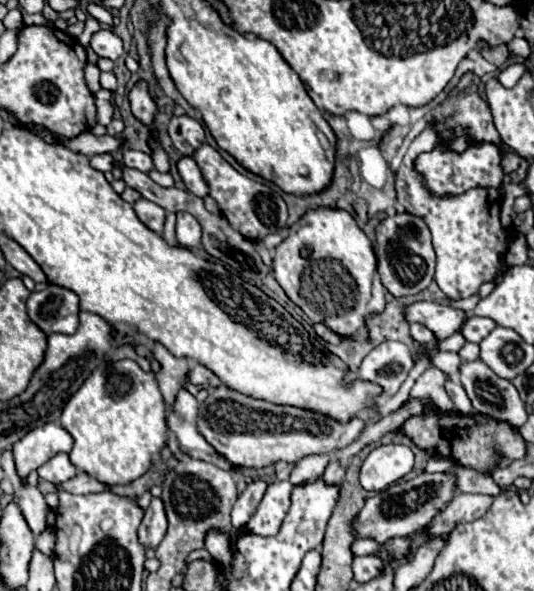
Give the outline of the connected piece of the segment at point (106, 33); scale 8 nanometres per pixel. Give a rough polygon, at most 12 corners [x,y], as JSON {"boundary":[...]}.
{"boundary":[[99,30],[91,40],[101,58],[117,60],[123,42],[111,30]]}

